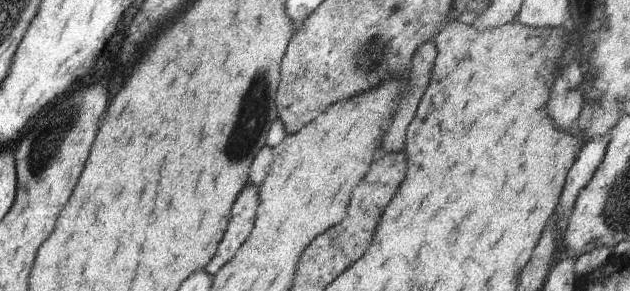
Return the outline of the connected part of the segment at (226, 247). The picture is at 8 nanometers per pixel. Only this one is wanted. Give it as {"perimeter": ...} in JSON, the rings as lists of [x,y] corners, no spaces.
{"perimeter":[[[247,184],[245,190],[239,194],[239,198],[233,204],[231,216],[229,216],[229,228],[217,248],[217,254],[213,256],[213,260],[207,264],[207,272],[215,274],[223,264],[227,264],[237,248],[247,240],[247,236],[251,234],[251,228],[255,224],[255,214],[259,208],[259,194],[257,194],[257,186]]]}

